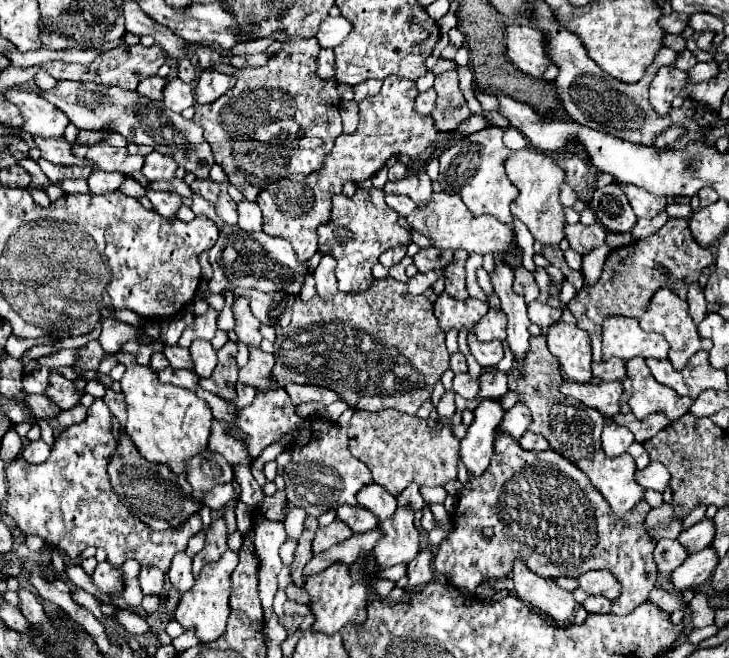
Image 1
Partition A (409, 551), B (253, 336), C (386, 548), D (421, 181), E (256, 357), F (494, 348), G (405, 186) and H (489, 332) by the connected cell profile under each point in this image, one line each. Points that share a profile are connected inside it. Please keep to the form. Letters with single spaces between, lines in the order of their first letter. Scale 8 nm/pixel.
A C
B
D G
E
F
H

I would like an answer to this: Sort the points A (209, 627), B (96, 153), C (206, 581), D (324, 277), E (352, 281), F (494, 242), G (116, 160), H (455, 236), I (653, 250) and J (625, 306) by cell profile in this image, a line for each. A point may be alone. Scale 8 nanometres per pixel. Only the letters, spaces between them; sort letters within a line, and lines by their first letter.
A C
B G
D
E
F H
I J

